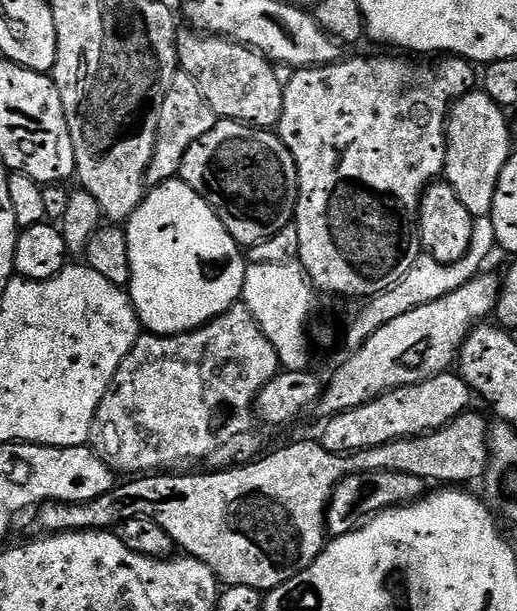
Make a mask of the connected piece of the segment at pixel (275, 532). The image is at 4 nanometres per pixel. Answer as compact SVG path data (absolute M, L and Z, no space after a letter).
M477 409L465 411L448 425L423 435L397 439L379 447L369 447L349 455L337 455L324 449L321 442L290 443L255 463L243 467L230 467L227 471L214 471L211 475L174 475L178 473L150 473L145 477L134 477L126 484L115 486L113 491L96 497L87 503L44 503L37 508L38 527L42 535L63 535L66 531L104 531L117 528L124 519L144 517L155 519L165 529L172 541L182 547L187 556L198 559L212 569L219 584L252 585L252 589L269 593L280 585L292 581L320 553L328 542L326 530L326 507L332 493L342 479L352 473L373 471L395 471L412 473L433 481L438 485L470 485L473 479L481 480L490 464L491 424Z

